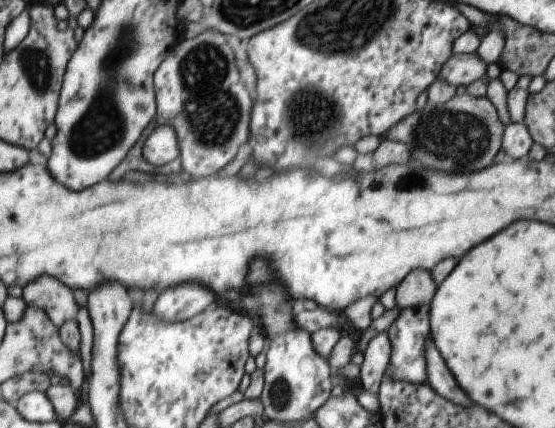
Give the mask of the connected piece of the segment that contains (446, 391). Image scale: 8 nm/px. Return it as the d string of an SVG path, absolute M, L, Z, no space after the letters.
M429 335L424 344L424 356L426 359L426 380L438 396L445 397L448 402L466 408L470 401L466 393L456 384L456 380L450 370L446 368L440 352L436 350L432 337Z

